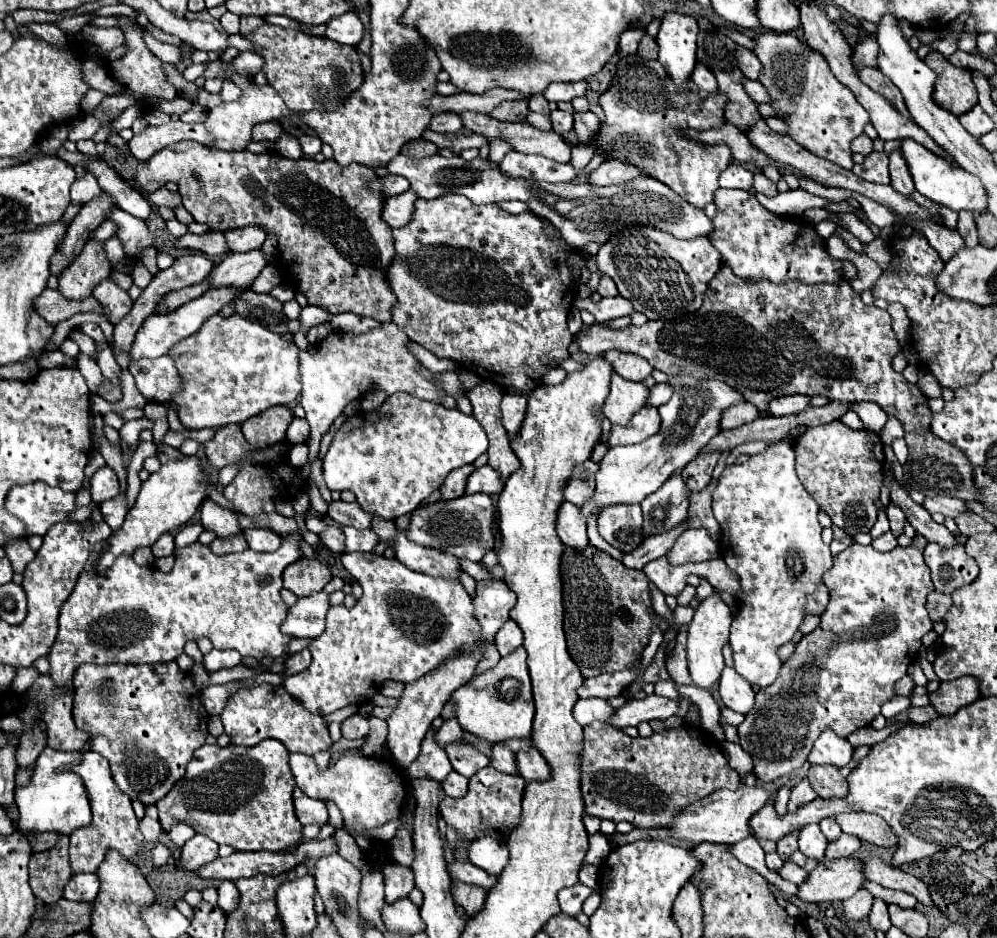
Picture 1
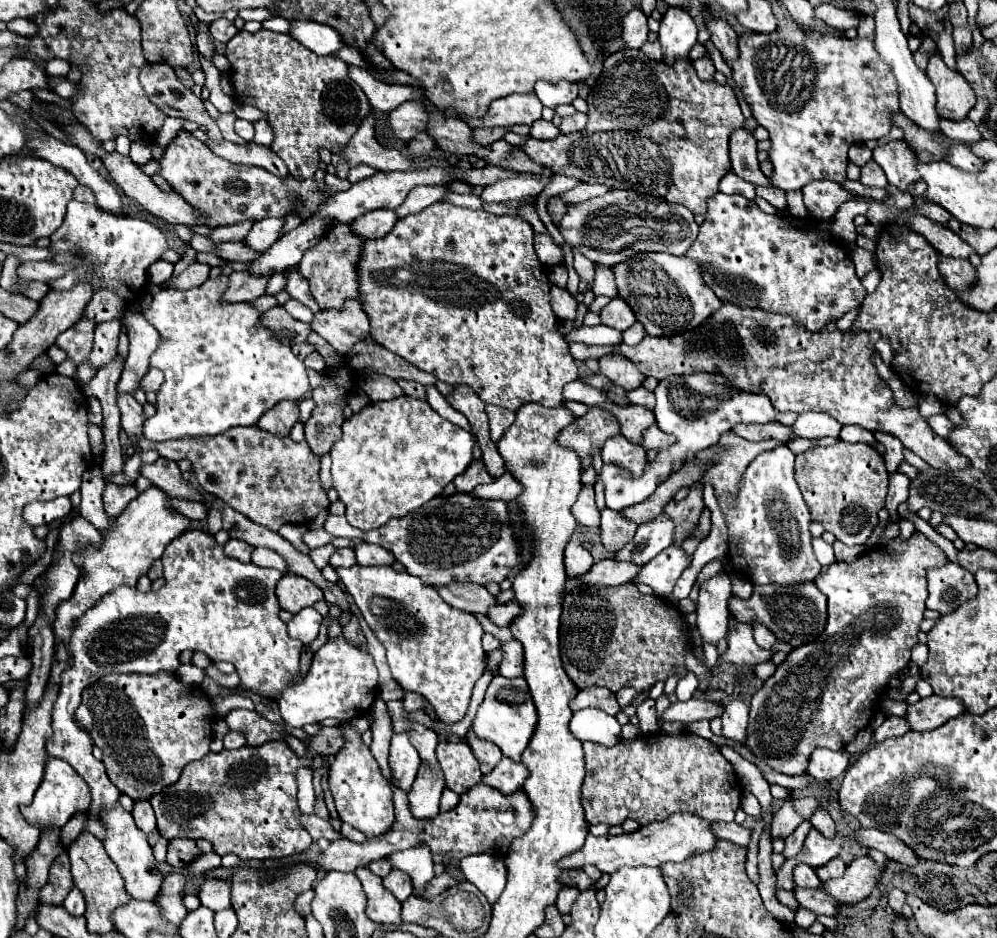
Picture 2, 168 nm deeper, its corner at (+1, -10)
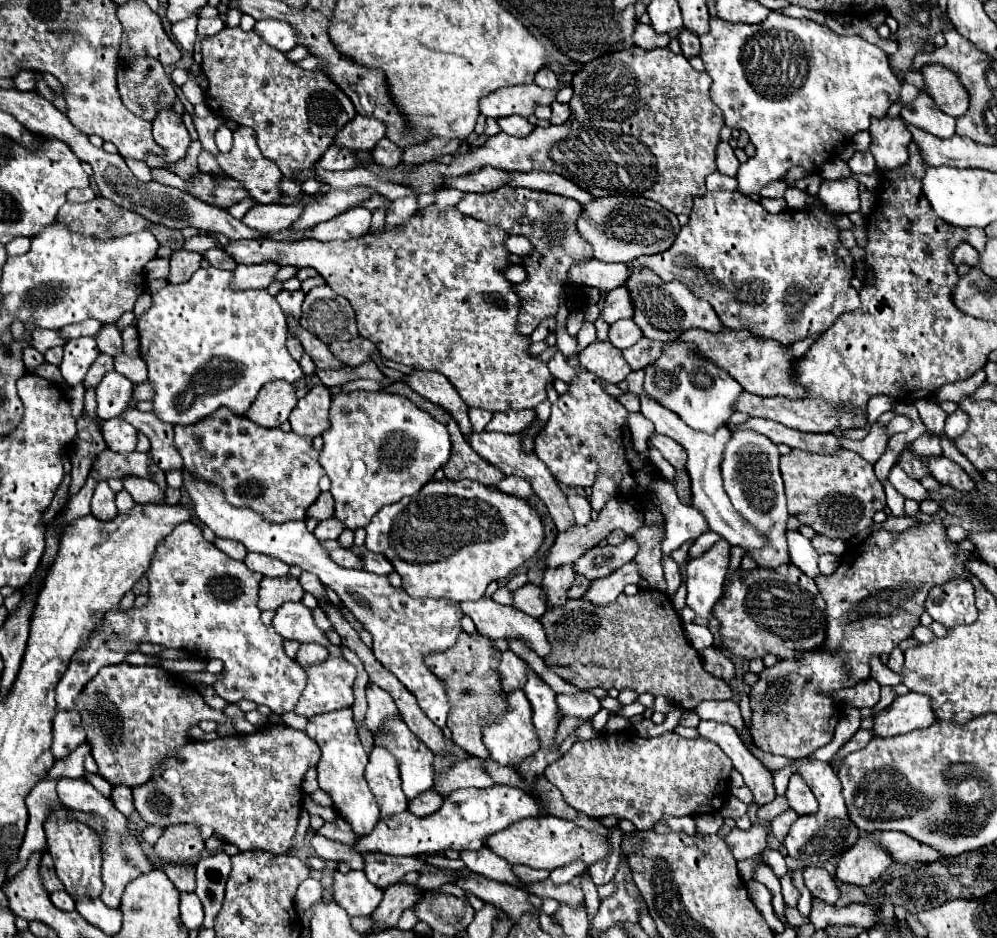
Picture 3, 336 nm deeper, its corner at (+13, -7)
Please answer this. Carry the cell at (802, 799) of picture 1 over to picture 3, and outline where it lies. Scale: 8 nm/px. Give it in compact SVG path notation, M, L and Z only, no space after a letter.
M753 824L749 830L733 828L725 842L729 844L735 860L747 860L761 854L761 850L767 846L767 836L769 832L765 824Z

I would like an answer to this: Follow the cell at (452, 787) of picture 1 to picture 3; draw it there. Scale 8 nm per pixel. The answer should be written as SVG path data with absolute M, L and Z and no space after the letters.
M427 790L425 794L419 794L419 798L415 798L411 804L409 804L409 810L415 814L415 816L427 816L427 814L433 814L441 808L443 804L443 796L437 794L435 790Z

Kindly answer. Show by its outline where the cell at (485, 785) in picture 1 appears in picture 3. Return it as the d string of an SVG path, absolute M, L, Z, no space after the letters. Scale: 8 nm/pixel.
M493 786L483 790L465 788L449 794L443 800L443 806L425 818L419 818L409 810L389 818L381 818L373 828L373 832L357 838L357 842L351 848L359 854L383 852L395 856L443 854L445 850L457 850L457 852L481 850L491 834L537 814L539 814L537 802L533 802L533 798L521 788L511 786Z

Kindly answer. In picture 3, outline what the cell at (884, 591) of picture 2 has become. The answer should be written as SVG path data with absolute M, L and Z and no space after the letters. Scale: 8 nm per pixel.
M933 520L915 530L905 532L887 532L883 528L875 530L859 548L849 552L849 558L837 566L837 570L829 576L821 574L815 578L815 584L827 602L827 632L825 642L819 650L805 652L799 658L777 660L775 666L763 668L759 680L751 686L751 736L753 744L763 752L787 758L805 758L811 756L817 748L825 746L833 738L833 730L839 722L839 706L831 698L831 692L839 688L855 686L869 678L871 674L871 658L889 654L901 640L909 638L913 628L919 624L919 616L923 614L923 602L929 590L937 584L947 582L949 578L969 578L971 572L965 570L965 560L975 556L973 552L961 550L955 542L951 542L945 534L945 526L941 520Z

